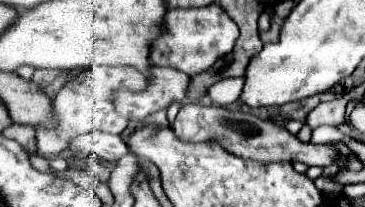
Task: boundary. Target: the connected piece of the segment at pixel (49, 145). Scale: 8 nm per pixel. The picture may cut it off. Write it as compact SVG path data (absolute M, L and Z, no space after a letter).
M95 67L87 69L81 75L67 81L59 93L53 99L57 125L55 131L51 129L37 129L37 153L35 155L59 155L63 149L69 147L69 141L75 135L85 135L91 131L105 131L119 135L127 127L127 119L123 119L115 107L113 99L119 89L131 89L131 91L143 91L147 87L147 79L133 67Z

